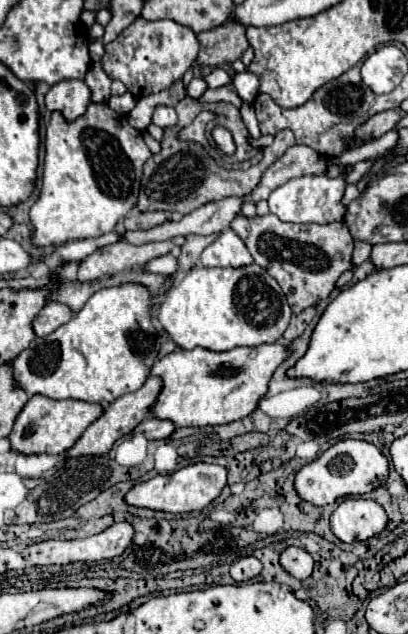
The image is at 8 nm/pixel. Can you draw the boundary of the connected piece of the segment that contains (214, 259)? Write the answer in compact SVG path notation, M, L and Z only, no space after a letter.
M225 230L201 254L201 264L207 266L207 268L217 268L217 266L239 268L239 266L247 266L251 262L253 260L251 260L251 254L247 252L247 246L231 230Z

